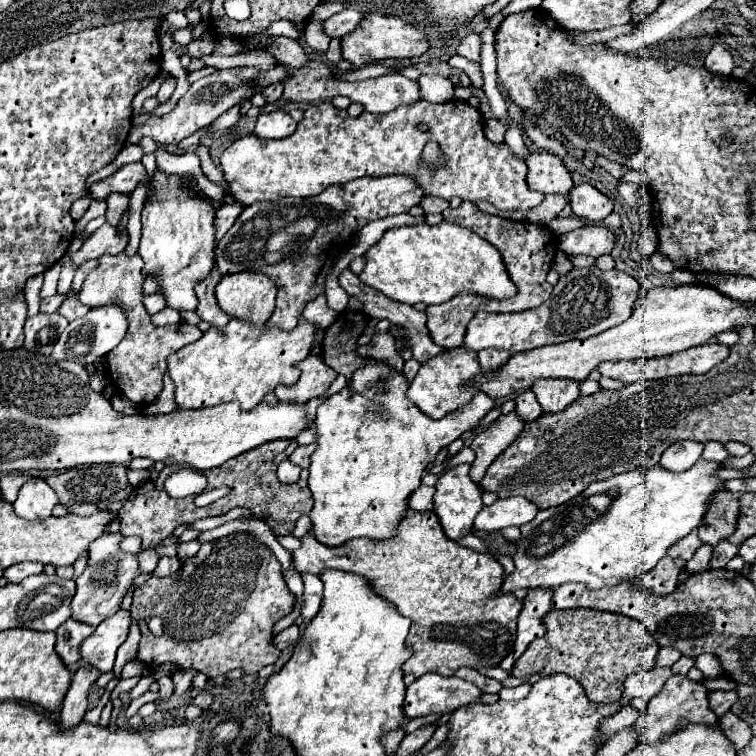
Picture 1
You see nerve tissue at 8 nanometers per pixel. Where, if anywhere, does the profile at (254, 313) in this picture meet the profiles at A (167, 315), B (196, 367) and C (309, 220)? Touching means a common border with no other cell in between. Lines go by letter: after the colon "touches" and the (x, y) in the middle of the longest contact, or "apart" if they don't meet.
A: apart
B: touches (248, 321)
C: touches (268, 278)

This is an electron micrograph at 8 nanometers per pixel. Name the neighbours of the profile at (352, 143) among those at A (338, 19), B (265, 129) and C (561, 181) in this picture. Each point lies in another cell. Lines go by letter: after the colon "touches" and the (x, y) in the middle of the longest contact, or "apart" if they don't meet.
A: apart
B: touches (275, 138)
C: touches (526, 181)

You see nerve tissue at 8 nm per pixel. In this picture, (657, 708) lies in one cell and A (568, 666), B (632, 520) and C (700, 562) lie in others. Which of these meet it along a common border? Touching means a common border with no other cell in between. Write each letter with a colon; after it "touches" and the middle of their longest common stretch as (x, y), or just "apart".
A: apart
B: apart
C: apart

